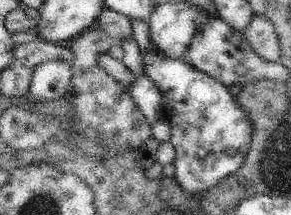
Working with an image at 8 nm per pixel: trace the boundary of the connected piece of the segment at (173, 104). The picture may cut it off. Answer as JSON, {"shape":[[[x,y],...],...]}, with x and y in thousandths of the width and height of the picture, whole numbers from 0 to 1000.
{"shape":[[[447,88],[454,163],[495,265],[495,335],[536,391],[560,470],[591,502],[577,572],[591,595],[584,665],[601,684],[601,828],[639,898],[694,898],[801,809],[859,702],[869,591],[852,526],[818,484],[770,391],[646,302],[625,270],[533,256],[502,93]]]}

